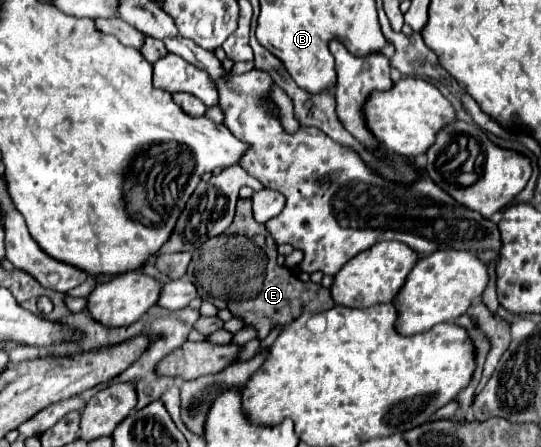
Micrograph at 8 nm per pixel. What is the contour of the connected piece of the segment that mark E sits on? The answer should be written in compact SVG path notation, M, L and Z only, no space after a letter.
M238 199L238 207L236 207L236 217L232 221L232 225L218 237L208 239L200 249L194 251L192 263L188 265L188 279L196 283L198 287L198 295L204 301L214 303L218 309L228 307L234 315L244 317L246 325L254 325L258 329L258 339L264 339L272 327L276 325L286 325L290 321L294 321L296 317L300 317L302 313L324 313L328 309L334 307L332 295L326 287L316 285L312 281L304 281L298 279L290 269L286 267L278 267L276 263L276 241L274 237L268 233L268 229L260 223L254 221L252 217L252 203L250 199Z

